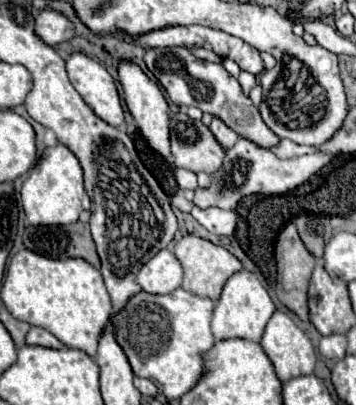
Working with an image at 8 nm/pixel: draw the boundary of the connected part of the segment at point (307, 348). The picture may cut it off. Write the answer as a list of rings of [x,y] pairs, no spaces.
[[[276,311],[272,315],[260,345],[282,383],[298,375],[312,375],[316,365],[314,347],[286,313]]]

